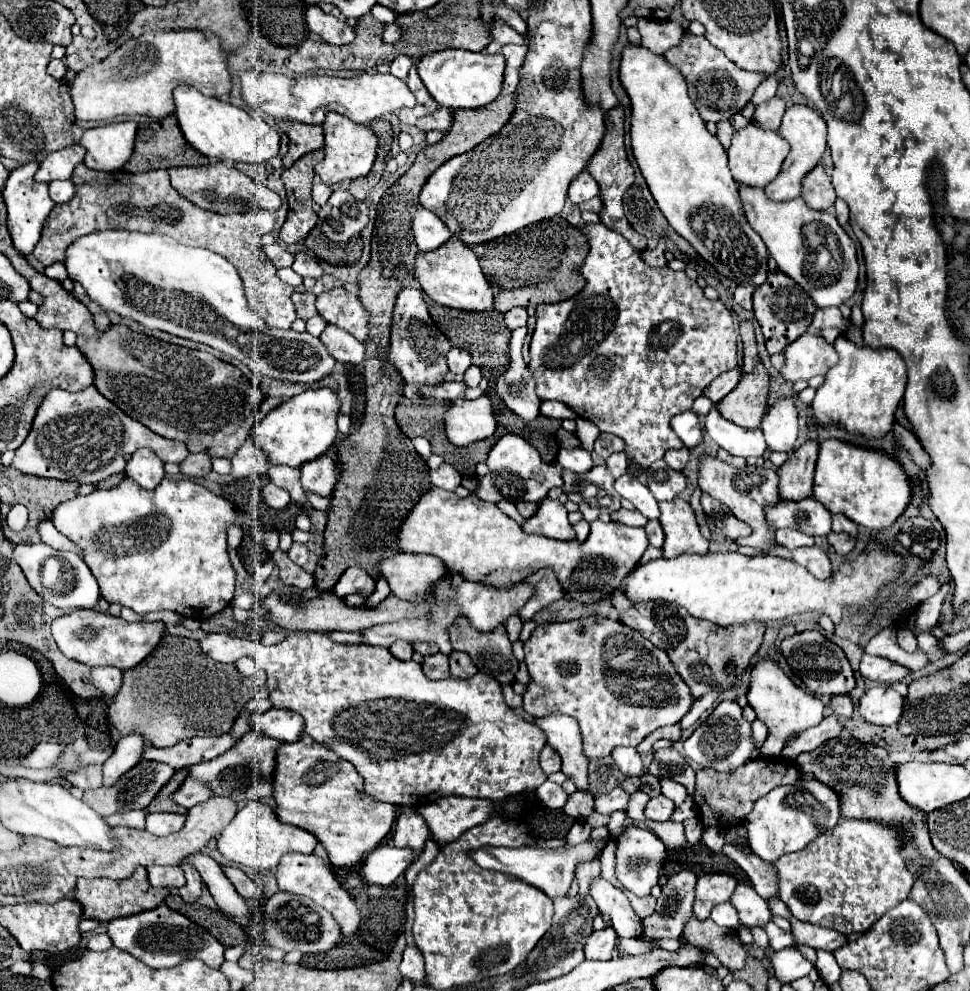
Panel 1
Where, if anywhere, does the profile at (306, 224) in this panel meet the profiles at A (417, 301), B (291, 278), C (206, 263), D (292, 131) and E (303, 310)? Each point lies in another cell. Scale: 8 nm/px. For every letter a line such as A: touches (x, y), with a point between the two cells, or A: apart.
A: apart
B: apart
C: apart
D: touches (301, 157)
E: apart

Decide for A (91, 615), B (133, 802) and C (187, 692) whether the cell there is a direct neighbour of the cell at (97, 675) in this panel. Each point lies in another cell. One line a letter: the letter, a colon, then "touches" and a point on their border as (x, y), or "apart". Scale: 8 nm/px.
A: touches (108, 665)
B: apart
C: touches (121, 685)

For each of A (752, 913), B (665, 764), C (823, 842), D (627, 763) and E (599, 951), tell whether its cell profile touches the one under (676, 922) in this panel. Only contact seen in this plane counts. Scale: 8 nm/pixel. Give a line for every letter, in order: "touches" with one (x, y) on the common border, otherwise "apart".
A: apart
B: apart
C: apart
D: apart
E: touches (615, 945)

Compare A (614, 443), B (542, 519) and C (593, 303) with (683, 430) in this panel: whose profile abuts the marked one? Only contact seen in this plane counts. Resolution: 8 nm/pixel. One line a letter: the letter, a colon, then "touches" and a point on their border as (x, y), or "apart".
A: apart
B: apart
C: touches (674, 430)

